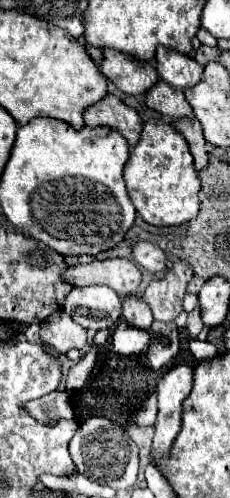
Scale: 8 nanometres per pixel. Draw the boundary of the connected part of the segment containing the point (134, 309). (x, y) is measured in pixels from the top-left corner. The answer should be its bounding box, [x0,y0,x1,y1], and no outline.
[122,295,154,329]

